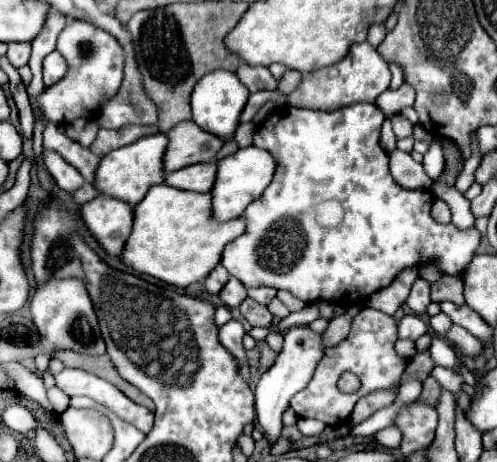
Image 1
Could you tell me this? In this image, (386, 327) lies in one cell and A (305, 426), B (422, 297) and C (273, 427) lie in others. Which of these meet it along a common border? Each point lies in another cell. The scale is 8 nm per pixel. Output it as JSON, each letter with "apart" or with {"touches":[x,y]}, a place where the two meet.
{"A":{"touches":[315,419]},"B":"apart","C":{"touches":[310,379]}}

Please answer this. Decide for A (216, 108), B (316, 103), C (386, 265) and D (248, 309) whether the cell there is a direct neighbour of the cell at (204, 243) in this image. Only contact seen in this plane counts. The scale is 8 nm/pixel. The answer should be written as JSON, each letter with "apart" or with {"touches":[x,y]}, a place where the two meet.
{"A":"apart","B":"apart","C":{"touches":[234,239]},"D":"apart"}

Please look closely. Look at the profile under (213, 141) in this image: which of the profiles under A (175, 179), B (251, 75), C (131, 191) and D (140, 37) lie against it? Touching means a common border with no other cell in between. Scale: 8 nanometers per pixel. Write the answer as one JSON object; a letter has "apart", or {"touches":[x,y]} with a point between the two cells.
{"A":{"touches":[190,164]},"B":"apart","C":{"touches":[164,153]},"D":{"touches":[178,122]}}

